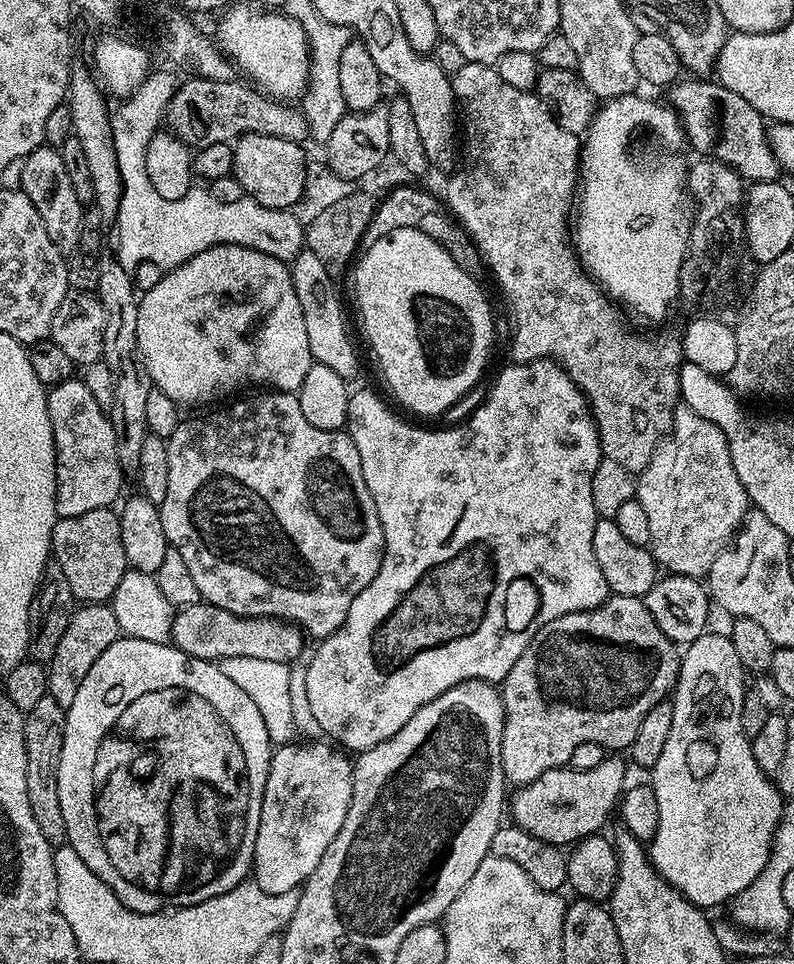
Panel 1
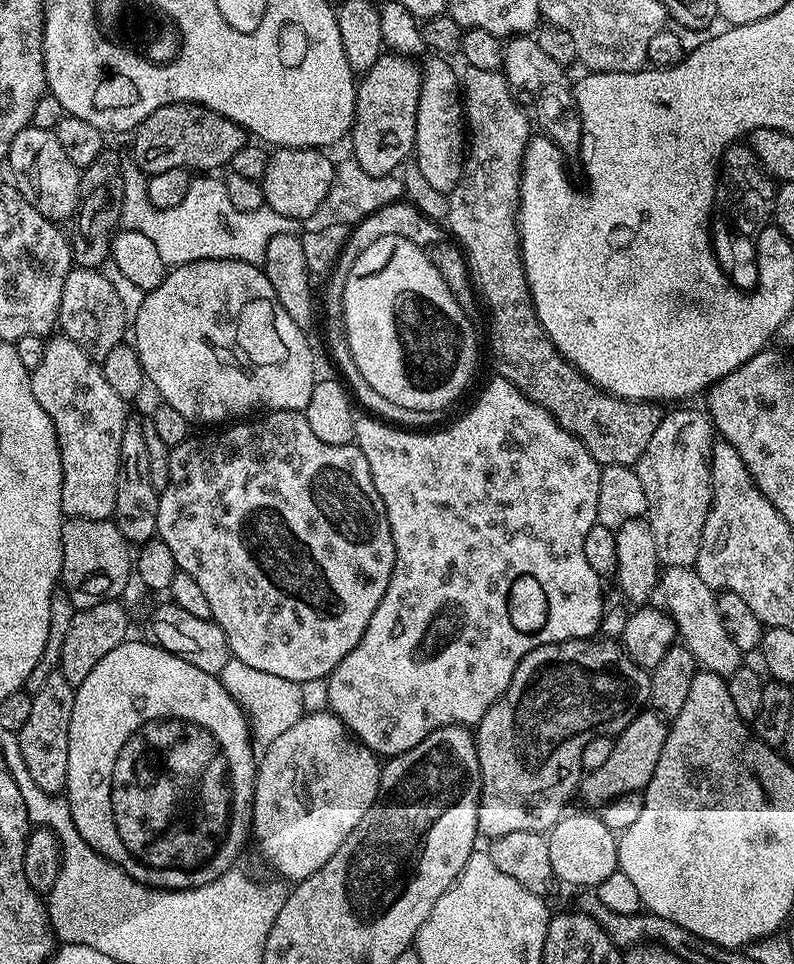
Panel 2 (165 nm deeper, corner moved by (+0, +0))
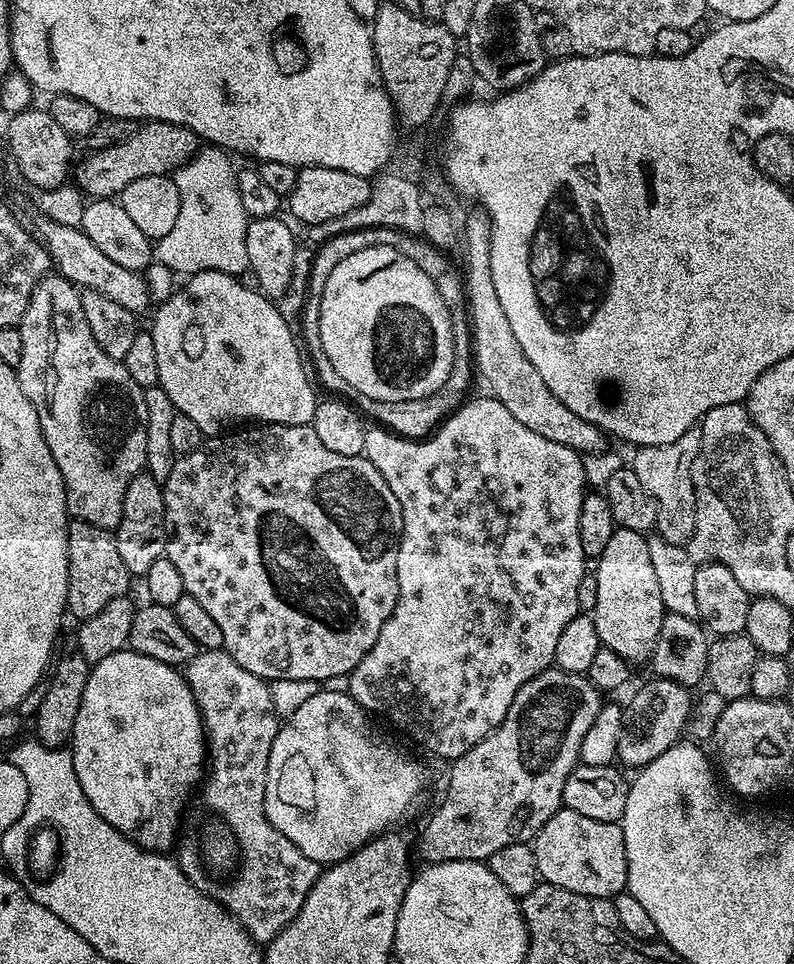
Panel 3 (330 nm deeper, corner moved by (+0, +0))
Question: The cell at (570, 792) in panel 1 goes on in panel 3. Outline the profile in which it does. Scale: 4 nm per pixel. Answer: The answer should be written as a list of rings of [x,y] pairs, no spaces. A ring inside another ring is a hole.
[[[652,678],[632,696],[629,704],[623,705],[624,733],[618,757],[621,765],[629,764],[632,770],[645,768],[658,754],[666,754],[670,746],[679,744],[685,735],[688,720],[691,718],[694,696],[685,685],[673,680]]]

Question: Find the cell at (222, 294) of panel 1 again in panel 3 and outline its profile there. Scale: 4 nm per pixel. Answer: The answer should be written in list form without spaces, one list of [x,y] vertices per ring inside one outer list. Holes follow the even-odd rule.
[[[218,270],[194,272],[185,280],[188,281],[157,310],[150,325],[158,358],[158,387],[170,394],[177,412],[186,414],[206,434],[223,433],[231,420],[311,424],[318,403],[317,389],[310,379],[301,345],[297,337],[292,337],[293,325],[283,320],[277,305],[255,287],[247,288],[241,277]]]

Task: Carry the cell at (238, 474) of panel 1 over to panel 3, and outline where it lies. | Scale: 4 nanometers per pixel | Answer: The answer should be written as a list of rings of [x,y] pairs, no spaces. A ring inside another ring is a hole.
[[[257,423],[255,426],[241,428],[244,428],[241,432],[229,431],[227,434],[209,435],[204,443],[198,446],[198,450],[194,450],[185,456],[177,456],[174,462],[174,470],[170,470],[170,478],[166,478],[166,482],[162,486],[164,489],[164,525],[168,535],[168,541],[164,547],[164,555],[167,556],[170,562],[174,562],[174,566],[178,566],[178,574],[182,574],[185,593],[198,598],[198,603],[213,616],[214,622],[218,622],[224,639],[223,651],[232,656],[234,662],[238,662],[238,666],[242,666],[242,670],[250,670],[250,674],[254,674],[259,680],[265,682],[281,680],[282,678],[306,678],[307,680],[325,682],[324,680],[332,680],[335,676],[347,677],[356,669],[358,662],[362,662],[362,658],[366,658],[366,654],[374,646],[374,642],[378,642],[378,634],[382,630],[382,626],[390,618],[390,614],[400,597],[398,594],[398,550],[400,549],[400,538],[404,534],[402,506],[398,506],[398,498],[394,498],[393,492],[390,491],[390,486],[386,486],[386,478],[382,478],[382,474],[378,474],[378,470],[368,461],[367,456],[334,454],[334,450],[329,450],[318,439],[318,434],[313,430],[311,424]]]

